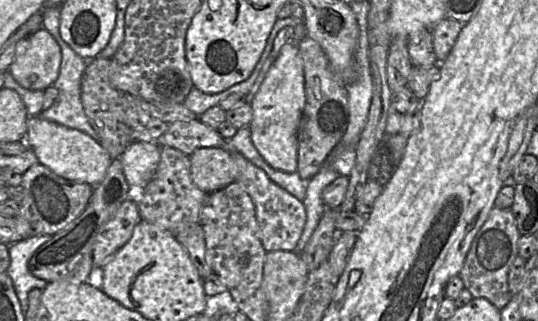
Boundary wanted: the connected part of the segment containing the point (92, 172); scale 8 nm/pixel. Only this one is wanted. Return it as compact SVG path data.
M40 116L29 118L25 142L28 148L34 151L39 163L50 168L58 176L92 186L102 182L112 161L100 143L86 133L48 121Z

